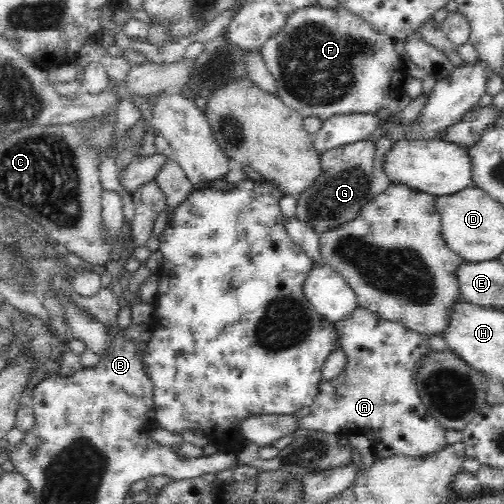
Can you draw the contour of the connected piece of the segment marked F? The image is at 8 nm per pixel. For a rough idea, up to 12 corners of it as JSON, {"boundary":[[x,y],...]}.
{"boundary":[[346,8],[298,10],[260,54],[302,117],[375,114],[405,59]]}

